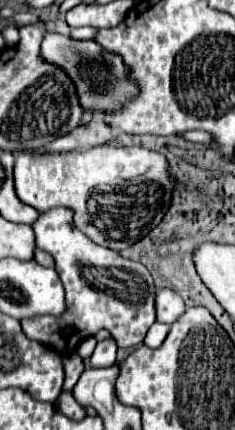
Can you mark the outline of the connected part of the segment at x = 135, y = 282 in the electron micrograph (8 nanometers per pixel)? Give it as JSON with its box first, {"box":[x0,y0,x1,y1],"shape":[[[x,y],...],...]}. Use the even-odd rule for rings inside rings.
{"box":[21,209,155,347],"shape":[[[49,209],[47,213],[41,213],[31,227],[35,231],[37,247],[51,253],[55,259],[55,269],[65,287],[67,313],[59,319],[35,317],[21,321],[25,335],[39,343],[49,343],[49,335],[55,327],[77,327],[85,337],[95,335],[99,329],[107,329],[119,347],[143,343],[147,329],[155,323],[155,285],[147,267],[121,257],[113,249],[91,243],[87,235],[75,229],[71,209]]]}

